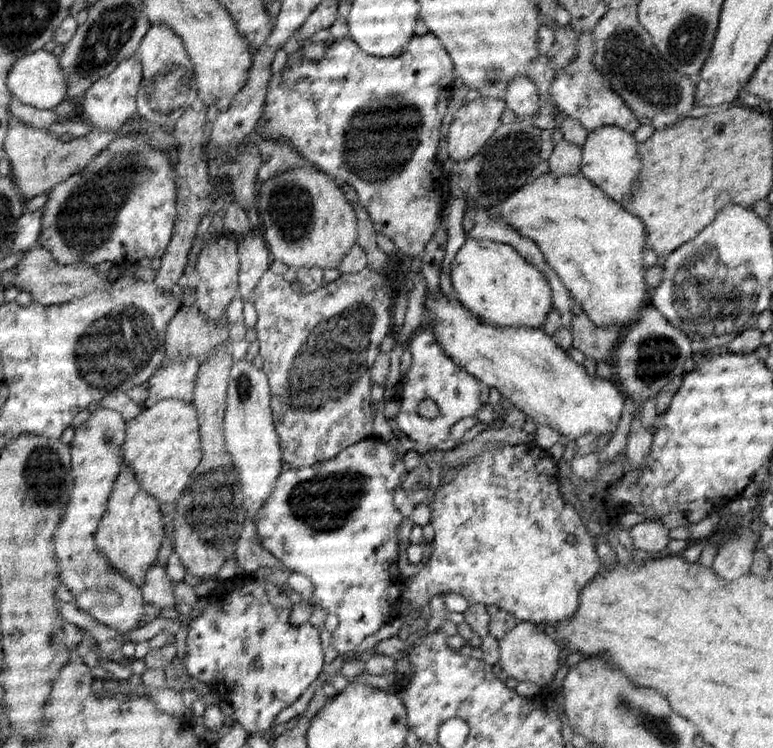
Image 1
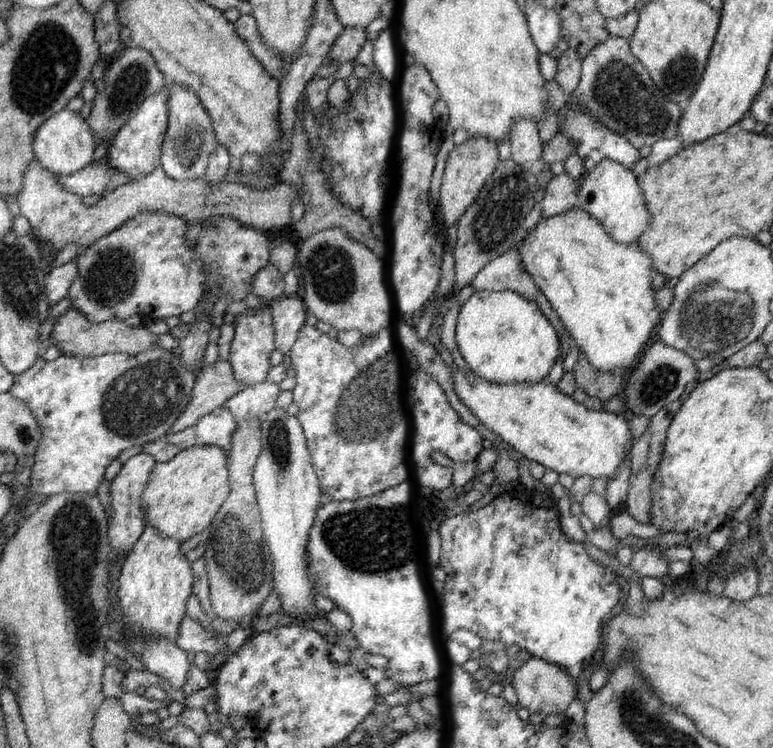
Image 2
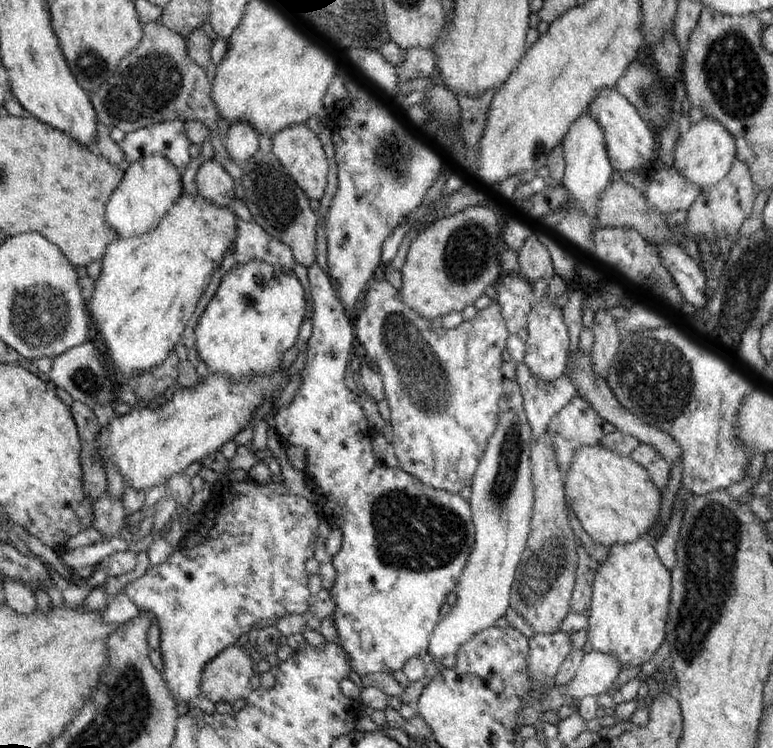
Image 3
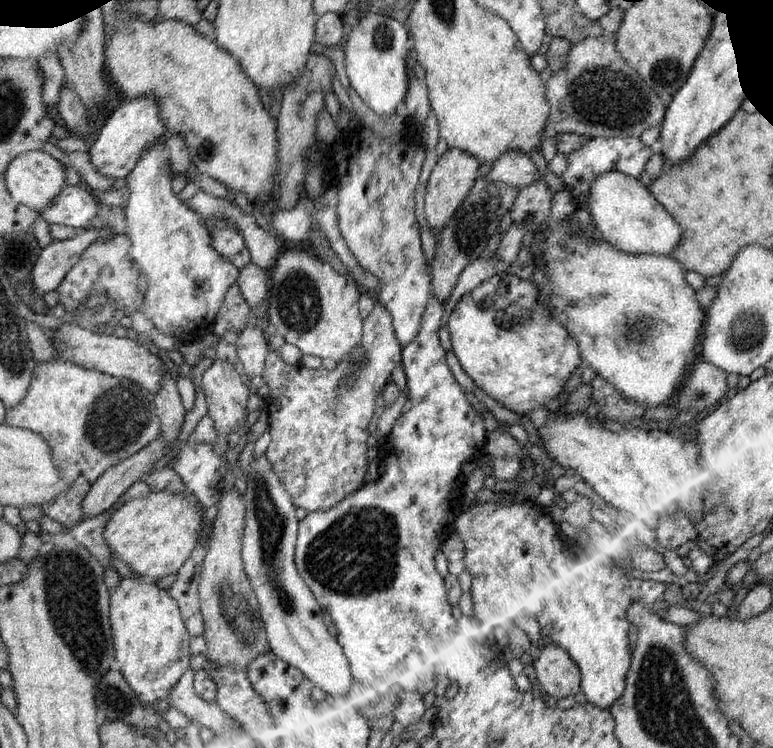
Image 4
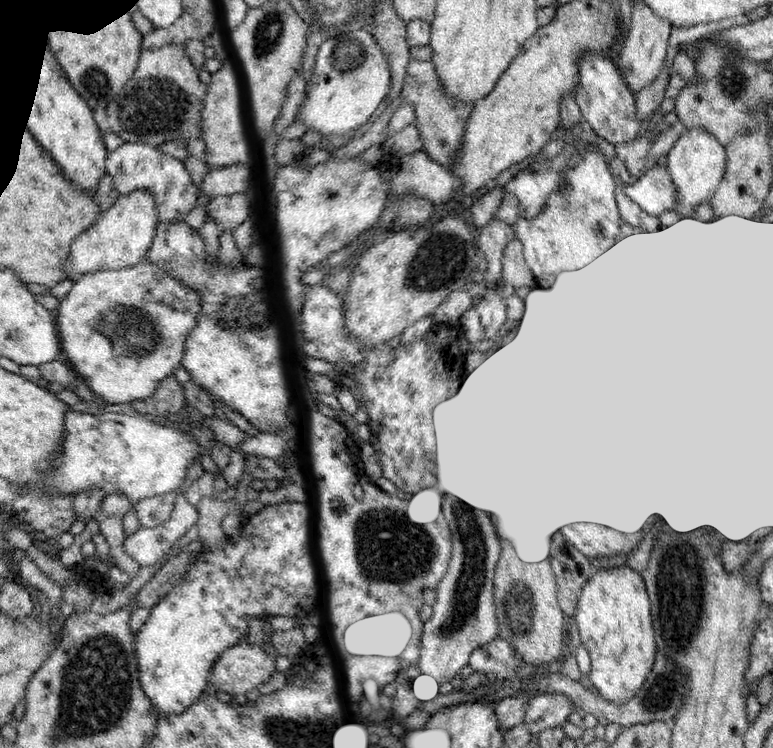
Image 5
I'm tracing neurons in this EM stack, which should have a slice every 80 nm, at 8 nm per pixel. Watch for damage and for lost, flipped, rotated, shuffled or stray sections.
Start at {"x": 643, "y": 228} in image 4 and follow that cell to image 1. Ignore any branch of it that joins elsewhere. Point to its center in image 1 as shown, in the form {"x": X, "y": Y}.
{"x": 610, "y": 157}

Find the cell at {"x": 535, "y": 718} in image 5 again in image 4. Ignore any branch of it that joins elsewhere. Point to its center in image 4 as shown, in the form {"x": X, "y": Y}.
{"x": 184, "y": 698}

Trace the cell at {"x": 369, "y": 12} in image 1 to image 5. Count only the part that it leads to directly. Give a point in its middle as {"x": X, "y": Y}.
{"x": 348, "y": 86}

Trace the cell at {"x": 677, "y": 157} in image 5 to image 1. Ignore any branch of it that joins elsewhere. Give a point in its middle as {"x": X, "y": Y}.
{"x": 37, "y": 79}

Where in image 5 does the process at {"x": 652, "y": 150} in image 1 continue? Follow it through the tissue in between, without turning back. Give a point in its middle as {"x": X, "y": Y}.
{"x": 10, "y": 213}

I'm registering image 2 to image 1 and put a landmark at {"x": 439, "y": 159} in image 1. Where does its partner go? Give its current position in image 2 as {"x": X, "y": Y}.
{"x": 432, "y": 204}

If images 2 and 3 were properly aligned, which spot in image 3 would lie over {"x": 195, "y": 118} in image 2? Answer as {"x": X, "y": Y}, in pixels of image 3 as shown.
{"x": 579, "y": 130}

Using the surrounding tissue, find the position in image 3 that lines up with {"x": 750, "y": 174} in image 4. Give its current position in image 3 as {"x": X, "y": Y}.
{"x": 19, "y": 170}

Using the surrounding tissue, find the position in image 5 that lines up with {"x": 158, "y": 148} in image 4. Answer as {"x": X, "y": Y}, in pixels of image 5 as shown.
{"x": 586, "y": 120}

